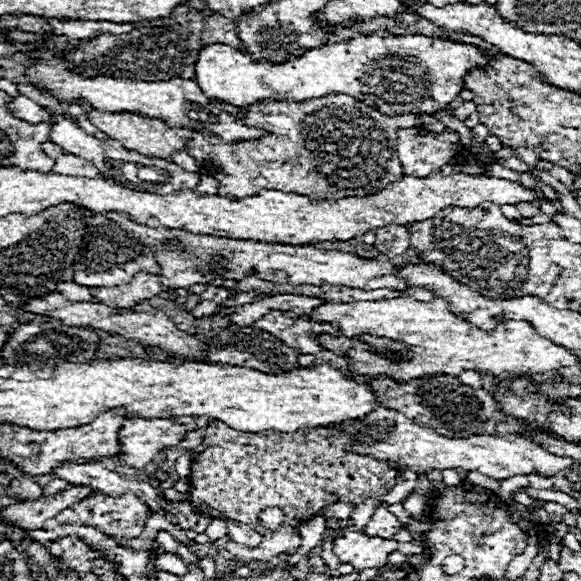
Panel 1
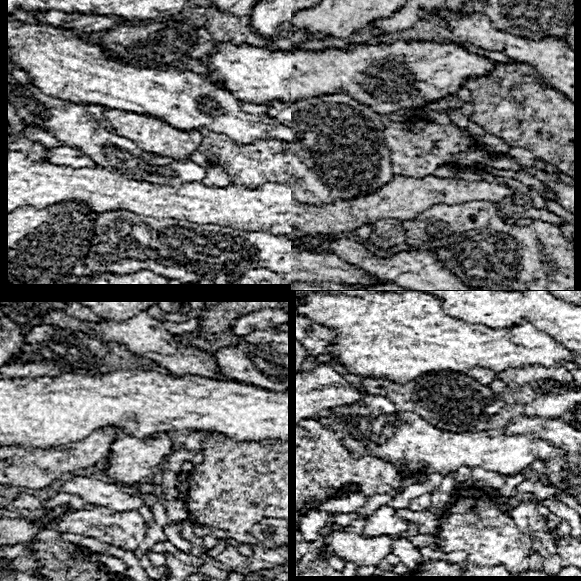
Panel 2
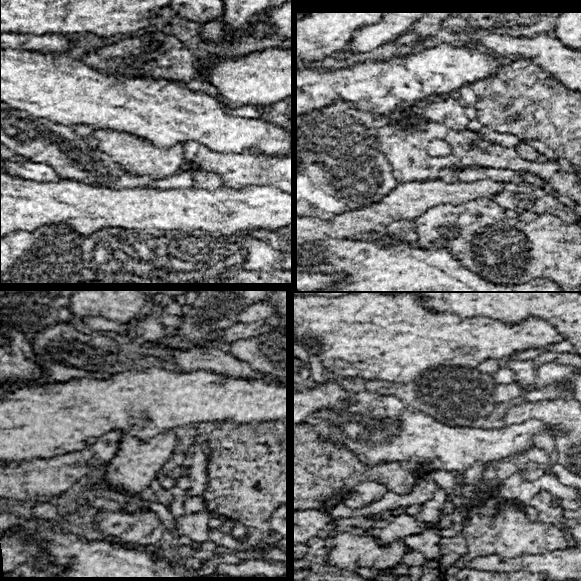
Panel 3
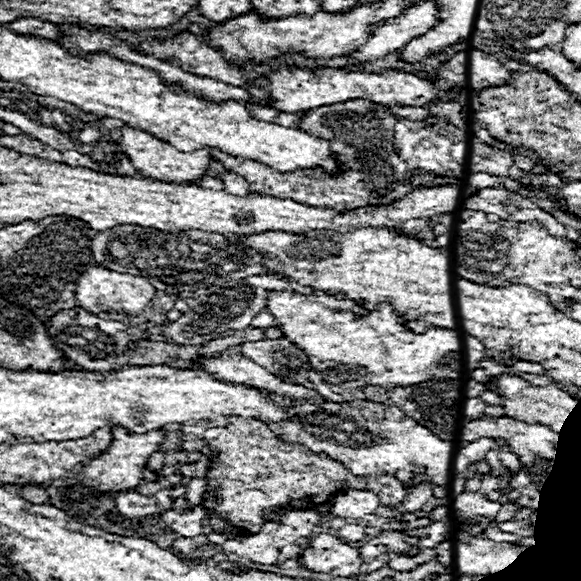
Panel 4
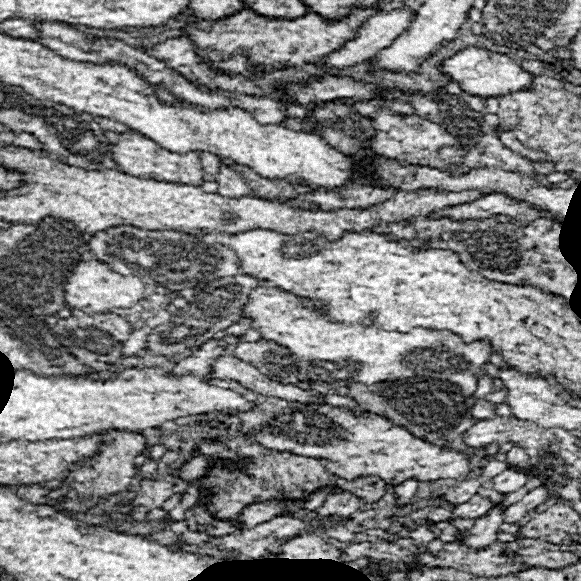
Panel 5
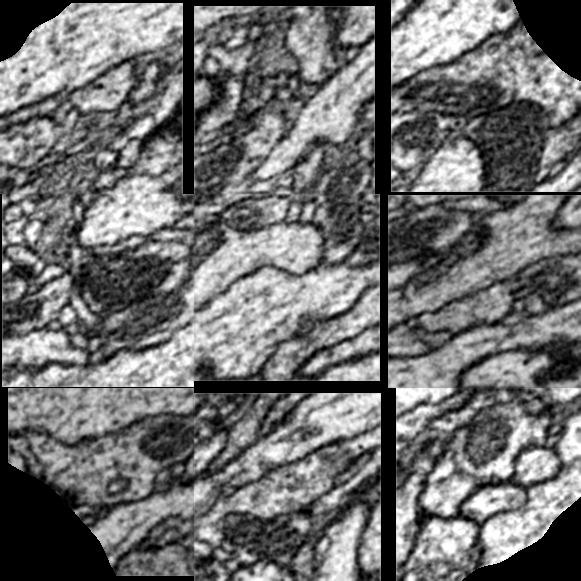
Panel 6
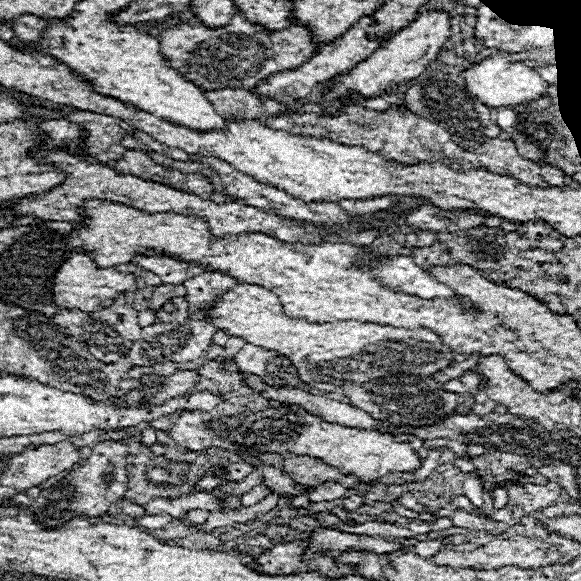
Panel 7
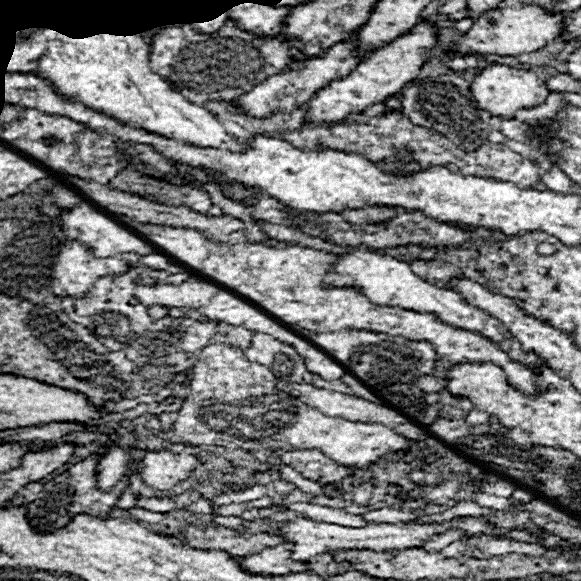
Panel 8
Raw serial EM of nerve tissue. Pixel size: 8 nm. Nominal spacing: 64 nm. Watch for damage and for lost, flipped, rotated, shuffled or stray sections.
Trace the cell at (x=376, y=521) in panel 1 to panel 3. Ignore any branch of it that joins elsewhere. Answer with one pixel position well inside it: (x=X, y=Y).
(x=403, y=525)

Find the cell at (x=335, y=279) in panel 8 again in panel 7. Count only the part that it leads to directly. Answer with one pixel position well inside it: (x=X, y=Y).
(x=401, y=274)

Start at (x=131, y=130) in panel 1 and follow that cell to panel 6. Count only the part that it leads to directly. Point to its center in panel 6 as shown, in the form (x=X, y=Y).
(x=489, y=305)

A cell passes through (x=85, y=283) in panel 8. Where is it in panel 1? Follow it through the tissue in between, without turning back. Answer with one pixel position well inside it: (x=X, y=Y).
(x=143, y=287)

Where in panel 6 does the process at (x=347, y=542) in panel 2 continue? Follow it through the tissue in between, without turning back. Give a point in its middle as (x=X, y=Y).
(x=104, y=94)

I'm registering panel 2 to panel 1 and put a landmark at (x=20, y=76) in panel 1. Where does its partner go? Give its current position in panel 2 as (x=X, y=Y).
(x=28, y=69)

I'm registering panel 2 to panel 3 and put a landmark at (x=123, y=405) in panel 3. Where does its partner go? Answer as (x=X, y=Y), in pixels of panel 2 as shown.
(x=115, y=406)

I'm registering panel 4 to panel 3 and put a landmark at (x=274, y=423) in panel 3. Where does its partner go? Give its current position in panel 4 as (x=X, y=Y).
(x=276, y=427)

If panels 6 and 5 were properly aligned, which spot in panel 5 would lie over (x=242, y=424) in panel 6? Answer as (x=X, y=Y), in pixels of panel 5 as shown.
(x=402, y=214)

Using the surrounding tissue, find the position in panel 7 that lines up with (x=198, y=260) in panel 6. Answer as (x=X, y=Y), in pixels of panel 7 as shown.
(x=343, y=361)

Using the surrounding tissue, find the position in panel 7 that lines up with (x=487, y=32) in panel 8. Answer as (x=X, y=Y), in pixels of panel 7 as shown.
(x=488, y=30)

